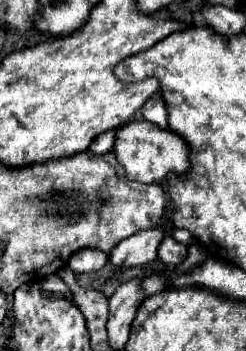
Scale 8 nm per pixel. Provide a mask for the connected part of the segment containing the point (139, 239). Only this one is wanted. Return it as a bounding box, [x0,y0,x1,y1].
[110,226,164,268]

